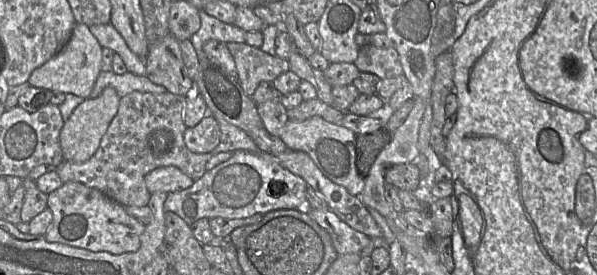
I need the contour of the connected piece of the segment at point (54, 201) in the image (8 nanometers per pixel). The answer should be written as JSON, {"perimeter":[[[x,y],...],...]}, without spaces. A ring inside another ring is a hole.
{"perimeter":[[[67,182],[48,194],[47,207],[53,219],[44,237],[48,242],[119,255],[140,248],[145,225],[130,216],[126,208],[102,192],[79,182]]]}

